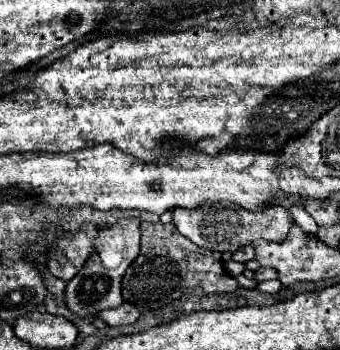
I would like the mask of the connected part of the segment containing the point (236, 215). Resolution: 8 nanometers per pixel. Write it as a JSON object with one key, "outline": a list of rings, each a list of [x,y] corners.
{"outline":[[[211,203],[211,207],[199,207],[199,211],[187,211],[187,207],[175,207],[171,215],[181,235],[191,239],[199,247],[219,251],[219,253],[223,251],[235,253],[237,249],[257,239],[283,241],[291,227],[291,215],[283,205],[267,207],[263,215],[251,215],[251,211],[243,211],[243,207],[235,207],[235,203]]]}

